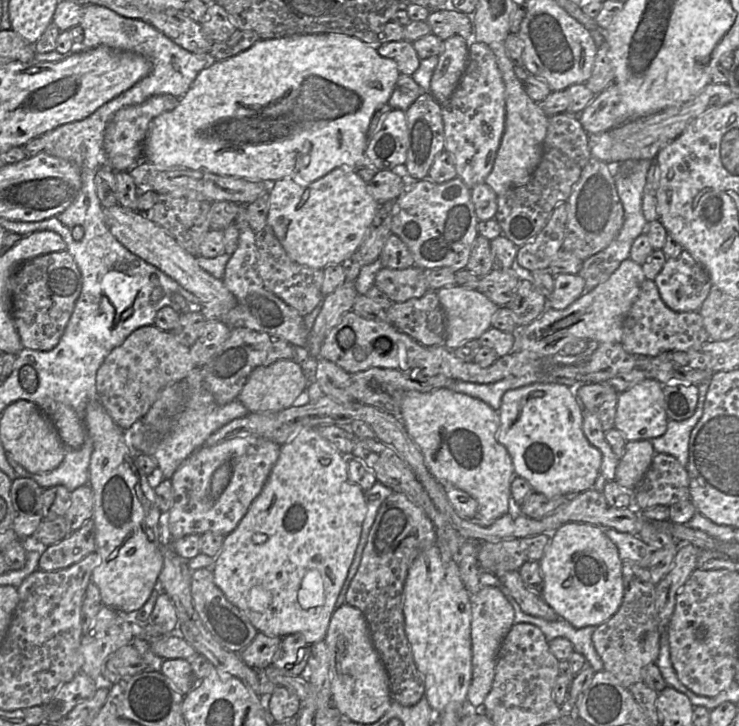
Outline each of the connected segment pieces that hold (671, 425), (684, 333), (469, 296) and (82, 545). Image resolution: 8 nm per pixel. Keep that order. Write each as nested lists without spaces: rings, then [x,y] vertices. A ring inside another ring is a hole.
[[[705,380],[698,385],[698,403],[691,417],[683,421],[669,419],[666,432],[659,437],[649,439],[656,453],[670,454],[677,458],[682,466],[687,467],[691,432],[703,414],[709,385],[710,380]]]
[[[645,279],[623,324],[623,348],[634,355],[657,356],[667,351],[687,351],[709,340],[699,311],[675,312],[662,301],[655,281]]]
[[[460,286],[440,288],[437,297],[446,317],[446,339],[444,345],[453,350],[464,342],[478,339],[492,327],[492,317],[498,306],[477,290],[468,290]]]
[[[91,519],[58,543],[46,546],[39,558],[39,569],[57,571],[67,568],[94,552],[95,525]]]

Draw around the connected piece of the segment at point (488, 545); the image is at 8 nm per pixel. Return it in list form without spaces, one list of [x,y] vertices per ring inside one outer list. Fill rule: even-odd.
[[[505,539],[480,542],[478,561],[482,571],[502,575],[506,571],[519,570],[527,556],[519,539]]]

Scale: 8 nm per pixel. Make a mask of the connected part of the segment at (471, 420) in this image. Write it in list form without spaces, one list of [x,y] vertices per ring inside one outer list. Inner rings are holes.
[[[441,387],[430,392],[407,391],[400,420],[422,451],[430,473],[446,486],[457,487],[476,499],[478,513],[471,520],[488,525],[515,510],[511,482],[517,475],[509,452],[498,442],[498,411],[478,398]]]

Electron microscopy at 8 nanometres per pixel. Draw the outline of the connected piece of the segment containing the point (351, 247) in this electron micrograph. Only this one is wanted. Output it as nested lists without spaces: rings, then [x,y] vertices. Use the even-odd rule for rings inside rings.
[[[341,166],[308,185],[297,184],[290,178],[273,182],[269,186],[267,224],[272,227],[292,261],[323,270],[328,265],[342,264],[358,250],[379,206],[369,193],[367,183],[358,175],[357,170]]]

